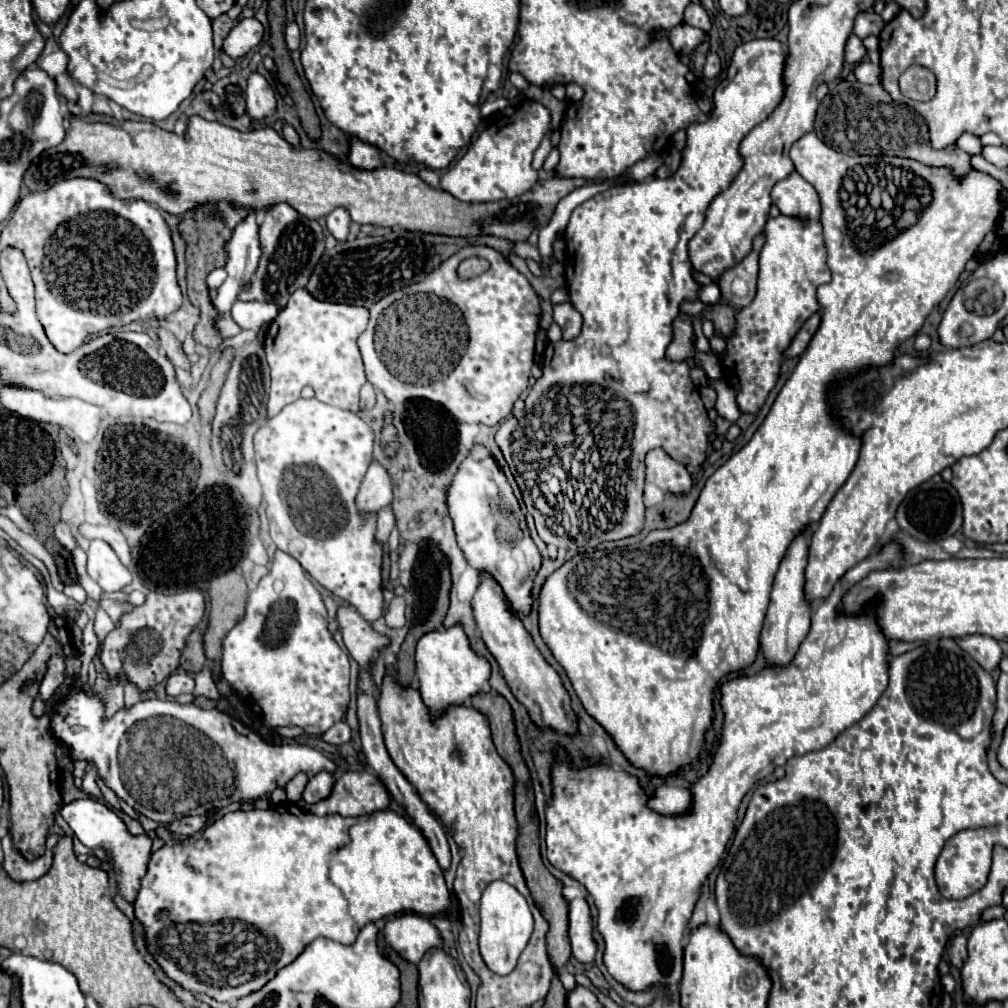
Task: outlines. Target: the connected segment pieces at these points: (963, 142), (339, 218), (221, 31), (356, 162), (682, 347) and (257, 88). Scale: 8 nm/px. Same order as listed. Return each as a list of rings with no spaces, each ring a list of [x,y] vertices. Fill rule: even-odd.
[[[962,134],[962,138],[958,140],[958,146],[960,146],[964,152],[968,152],[970,156],[982,154],[982,142],[980,142],[980,138],[976,138],[976,136],[972,136],[972,134]]]
[[[336,208],[326,216],[326,228],[338,242],[346,240],[348,226],[350,226],[350,214],[344,208]]]
[[[226,14],[218,16],[216,20],[212,20],[212,28],[214,28],[214,48],[218,48],[218,50],[222,48],[222,42],[228,36],[228,32],[232,30],[232,26],[234,26],[234,20],[230,20]]]
[[[352,138],[350,144],[350,156],[348,156],[348,164],[356,166],[356,168],[366,168],[366,170],[374,170],[382,164],[380,154],[374,146],[360,142],[358,138]]]
[[[678,314],[676,322],[672,322],[672,342],[668,344],[666,358],[672,362],[682,362],[694,354],[692,348],[692,324],[688,314]]]
[[[252,72],[248,76],[244,96],[246,96],[246,112],[250,114],[252,120],[262,120],[276,110],[274,90],[270,88],[268,80],[258,72]]]

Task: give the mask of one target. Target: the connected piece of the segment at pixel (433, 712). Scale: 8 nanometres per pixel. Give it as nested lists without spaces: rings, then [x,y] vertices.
[[[460,626],[440,628],[424,634],[416,646],[416,676],[420,682],[420,696],[430,712],[430,718],[436,720],[450,706],[462,706],[472,698],[472,694],[482,692],[484,684],[490,678],[490,664],[472,652],[468,638]]]

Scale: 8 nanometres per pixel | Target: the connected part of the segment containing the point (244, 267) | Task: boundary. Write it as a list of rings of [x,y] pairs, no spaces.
[[[248,210],[248,218],[246,218],[242,224],[236,226],[236,230],[234,230],[234,234],[232,234],[228,246],[226,246],[226,252],[228,252],[228,262],[226,262],[228,278],[226,278],[226,282],[218,288],[218,296],[216,296],[216,300],[212,302],[214,308],[216,308],[216,312],[218,312],[218,318],[214,320],[214,328],[216,328],[216,332],[220,334],[222,340],[232,338],[232,336],[236,336],[236,334],[242,332],[242,328],[232,320],[230,310],[232,310],[234,302],[238,300],[238,294],[240,294],[240,292],[244,290],[244,286],[252,280],[252,276],[254,276],[254,272],[256,272],[256,266],[258,266],[258,260],[260,260],[260,254],[262,254],[262,250],[260,250],[260,240],[258,240],[258,224],[256,224],[256,214],[254,214],[254,210]]]

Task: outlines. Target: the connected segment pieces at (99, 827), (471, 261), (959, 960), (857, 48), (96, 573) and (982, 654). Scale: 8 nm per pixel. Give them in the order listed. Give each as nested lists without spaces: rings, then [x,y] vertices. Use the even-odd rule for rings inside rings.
[[[91,797],[68,802],[58,812],[68,822],[72,832],[76,834],[76,838],[84,846],[88,846],[88,848],[104,848],[106,850],[106,854],[110,858],[110,864],[112,864],[112,870],[114,870],[114,876],[116,876],[116,886],[120,890],[120,896],[126,902],[134,904],[136,894],[140,890],[142,876],[146,874],[146,868],[148,868],[148,862],[150,862],[152,838],[148,834],[140,834],[140,836],[130,834],[126,824],[118,818],[118,814],[110,806],[106,806],[106,804],[102,804],[102,802],[98,802],[98,800],[94,800]]]
[[[468,258],[460,264],[460,278],[472,278],[472,276],[478,276],[482,274],[484,270],[488,270],[488,262],[482,260],[482,258]]]
[[[956,934],[956,936],[950,940],[950,944],[948,944],[948,948],[946,948],[946,954],[948,954],[952,966],[962,968],[964,960],[968,958],[968,952],[966,952],[966,936],[964,936],[964,934]]]
[[[850,34],[848,42],[846,42],[846,52],[844,52],[844,58],[846,62],[850,64],[858,64],[866,58],[866,48],[862,44],[862,40],[856,36],[856,34]]]
[[[92,540],[88,548],[88,574],[104,592],[116,592],[132,582],[130,570],[118,560],[104,540]]]
[[[966,636],[958,640],[960,648],[964,648],[986,672],[992,672],[994,668],[998,668],[1000,658],[1002,658],[1002,648],[1000,644],[990,638],[990,636]]]

